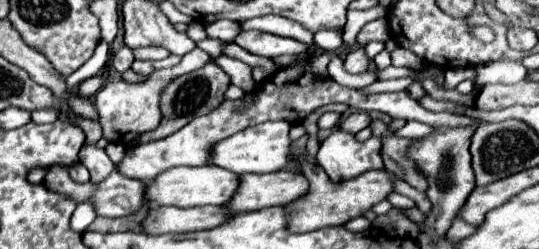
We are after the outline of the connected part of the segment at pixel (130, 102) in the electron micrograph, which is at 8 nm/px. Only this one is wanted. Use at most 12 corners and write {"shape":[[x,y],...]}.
{"shape":[[194,48],[142,84],[106,82],[94,96],[110,142],[126,144],[160,122],[160,92],[210,56]]}

